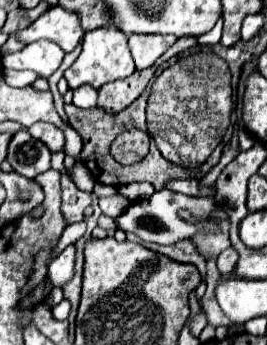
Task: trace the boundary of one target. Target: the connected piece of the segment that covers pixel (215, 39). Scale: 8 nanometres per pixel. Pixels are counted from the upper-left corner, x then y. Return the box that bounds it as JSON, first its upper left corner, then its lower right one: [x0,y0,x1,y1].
[197,17,223,45]

